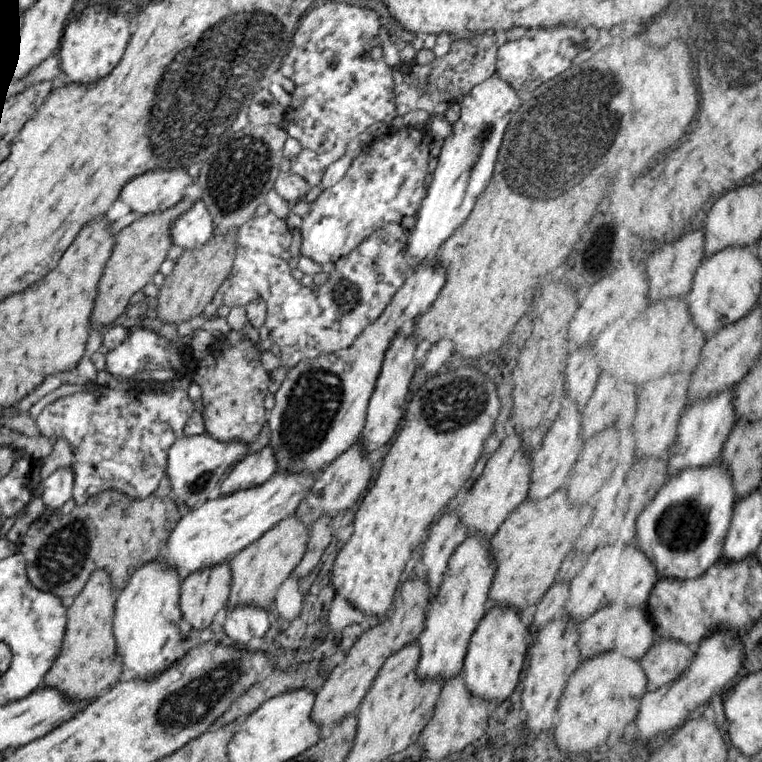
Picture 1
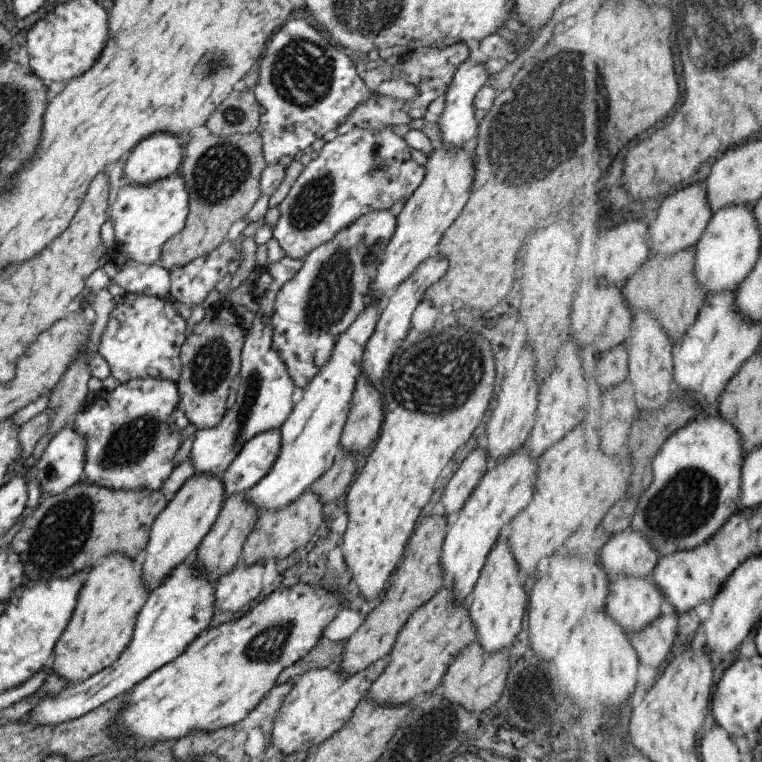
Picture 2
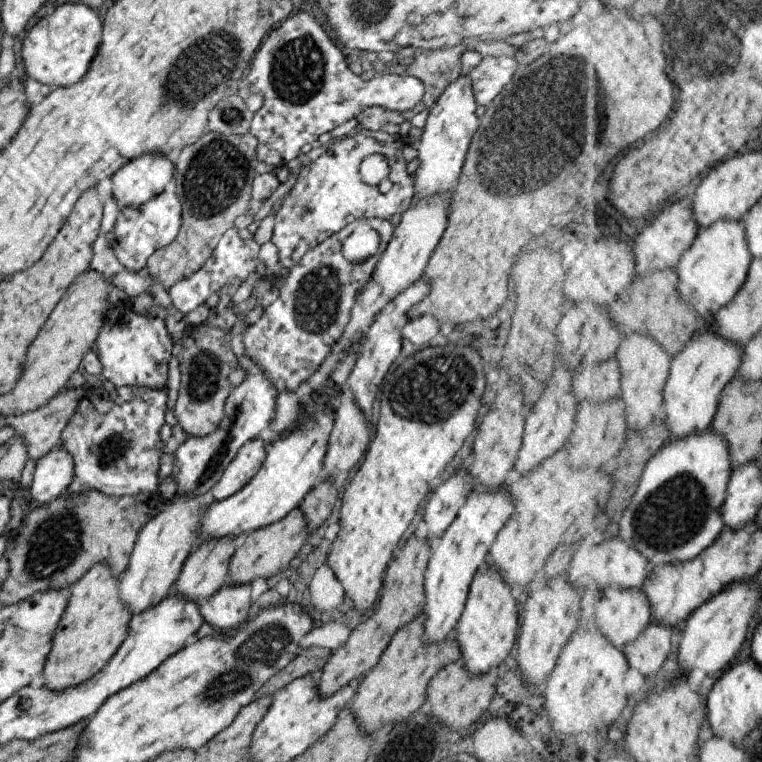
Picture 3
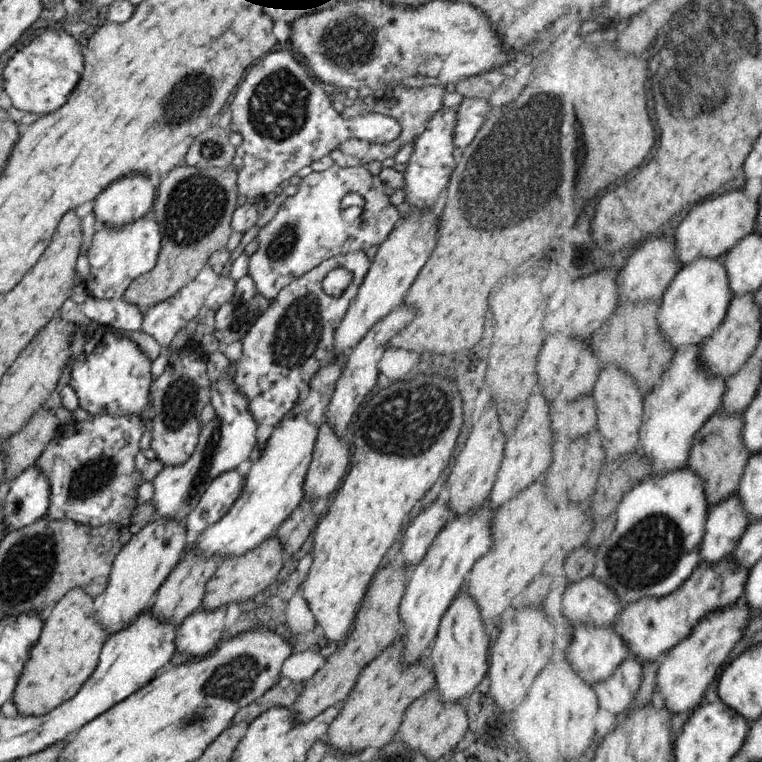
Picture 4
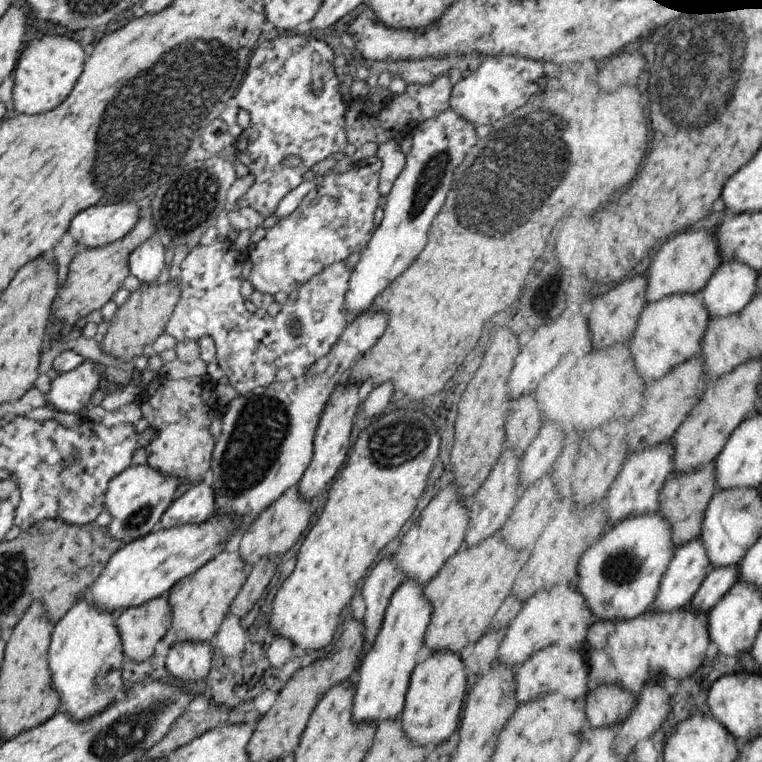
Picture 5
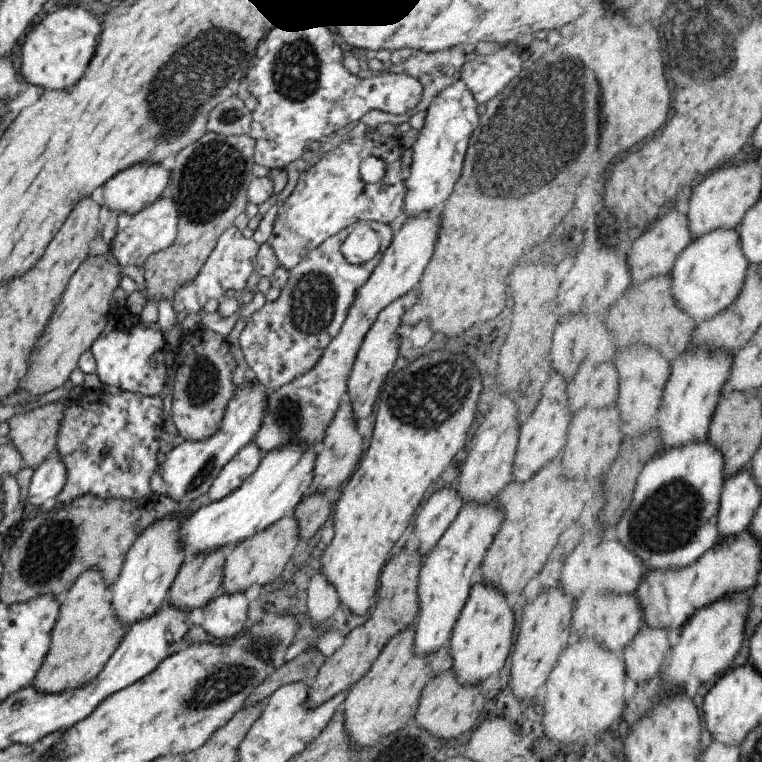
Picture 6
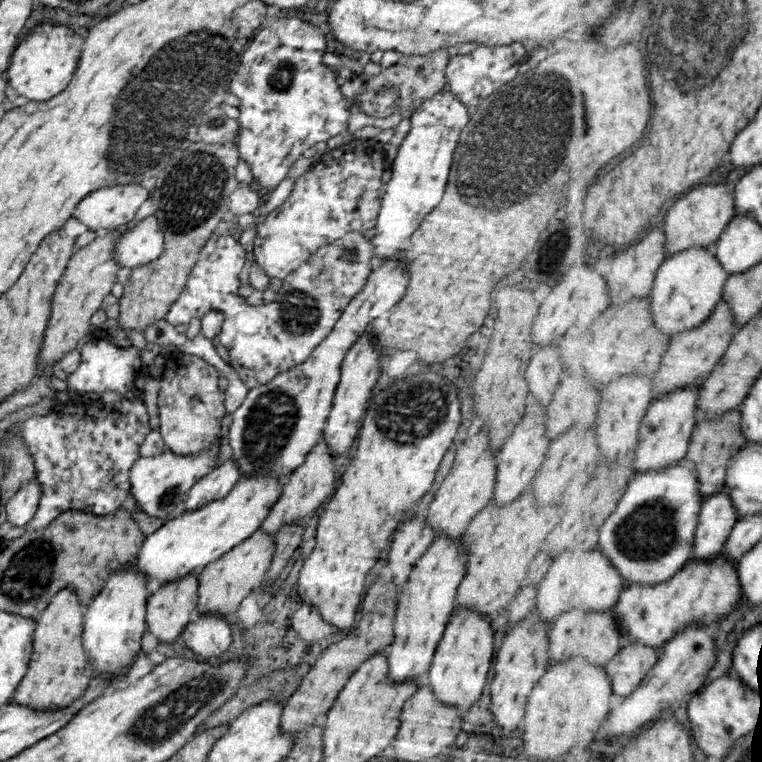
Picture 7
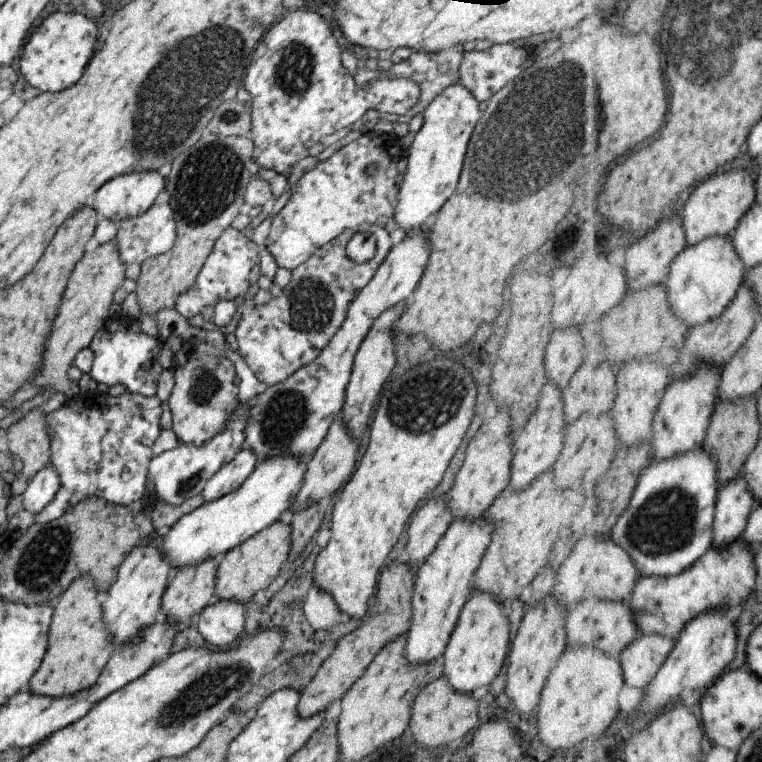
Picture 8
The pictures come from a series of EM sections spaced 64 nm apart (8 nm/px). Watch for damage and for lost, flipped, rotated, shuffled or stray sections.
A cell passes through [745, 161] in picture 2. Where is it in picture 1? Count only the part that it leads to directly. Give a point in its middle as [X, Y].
[740, 219]

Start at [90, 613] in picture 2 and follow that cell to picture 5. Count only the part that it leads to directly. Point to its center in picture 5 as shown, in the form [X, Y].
[24, 697]

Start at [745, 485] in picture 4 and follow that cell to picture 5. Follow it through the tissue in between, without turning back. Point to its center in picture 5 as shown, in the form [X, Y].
[739, 516]

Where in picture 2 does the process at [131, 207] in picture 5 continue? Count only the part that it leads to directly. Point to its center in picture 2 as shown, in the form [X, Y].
[159, 156]

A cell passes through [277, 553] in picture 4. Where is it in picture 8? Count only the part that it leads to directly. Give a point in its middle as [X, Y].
[254, 564]

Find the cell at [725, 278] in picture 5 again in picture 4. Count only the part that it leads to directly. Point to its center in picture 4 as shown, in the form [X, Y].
[750, 264]

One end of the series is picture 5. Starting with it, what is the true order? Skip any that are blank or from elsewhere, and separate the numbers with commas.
5, 1, 7, 8, 6, 3, 4, 2

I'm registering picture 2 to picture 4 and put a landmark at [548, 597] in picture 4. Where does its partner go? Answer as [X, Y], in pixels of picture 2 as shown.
[580, 556]

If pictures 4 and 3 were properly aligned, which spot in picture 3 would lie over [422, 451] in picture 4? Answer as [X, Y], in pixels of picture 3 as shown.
[451, 412]

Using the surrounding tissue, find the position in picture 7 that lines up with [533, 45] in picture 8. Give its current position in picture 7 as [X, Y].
[520, 50]

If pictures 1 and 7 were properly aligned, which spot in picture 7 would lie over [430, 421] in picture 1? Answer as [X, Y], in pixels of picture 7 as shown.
[387, 435]

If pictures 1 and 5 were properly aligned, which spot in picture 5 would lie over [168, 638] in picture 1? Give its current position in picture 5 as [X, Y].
[110, 665]

